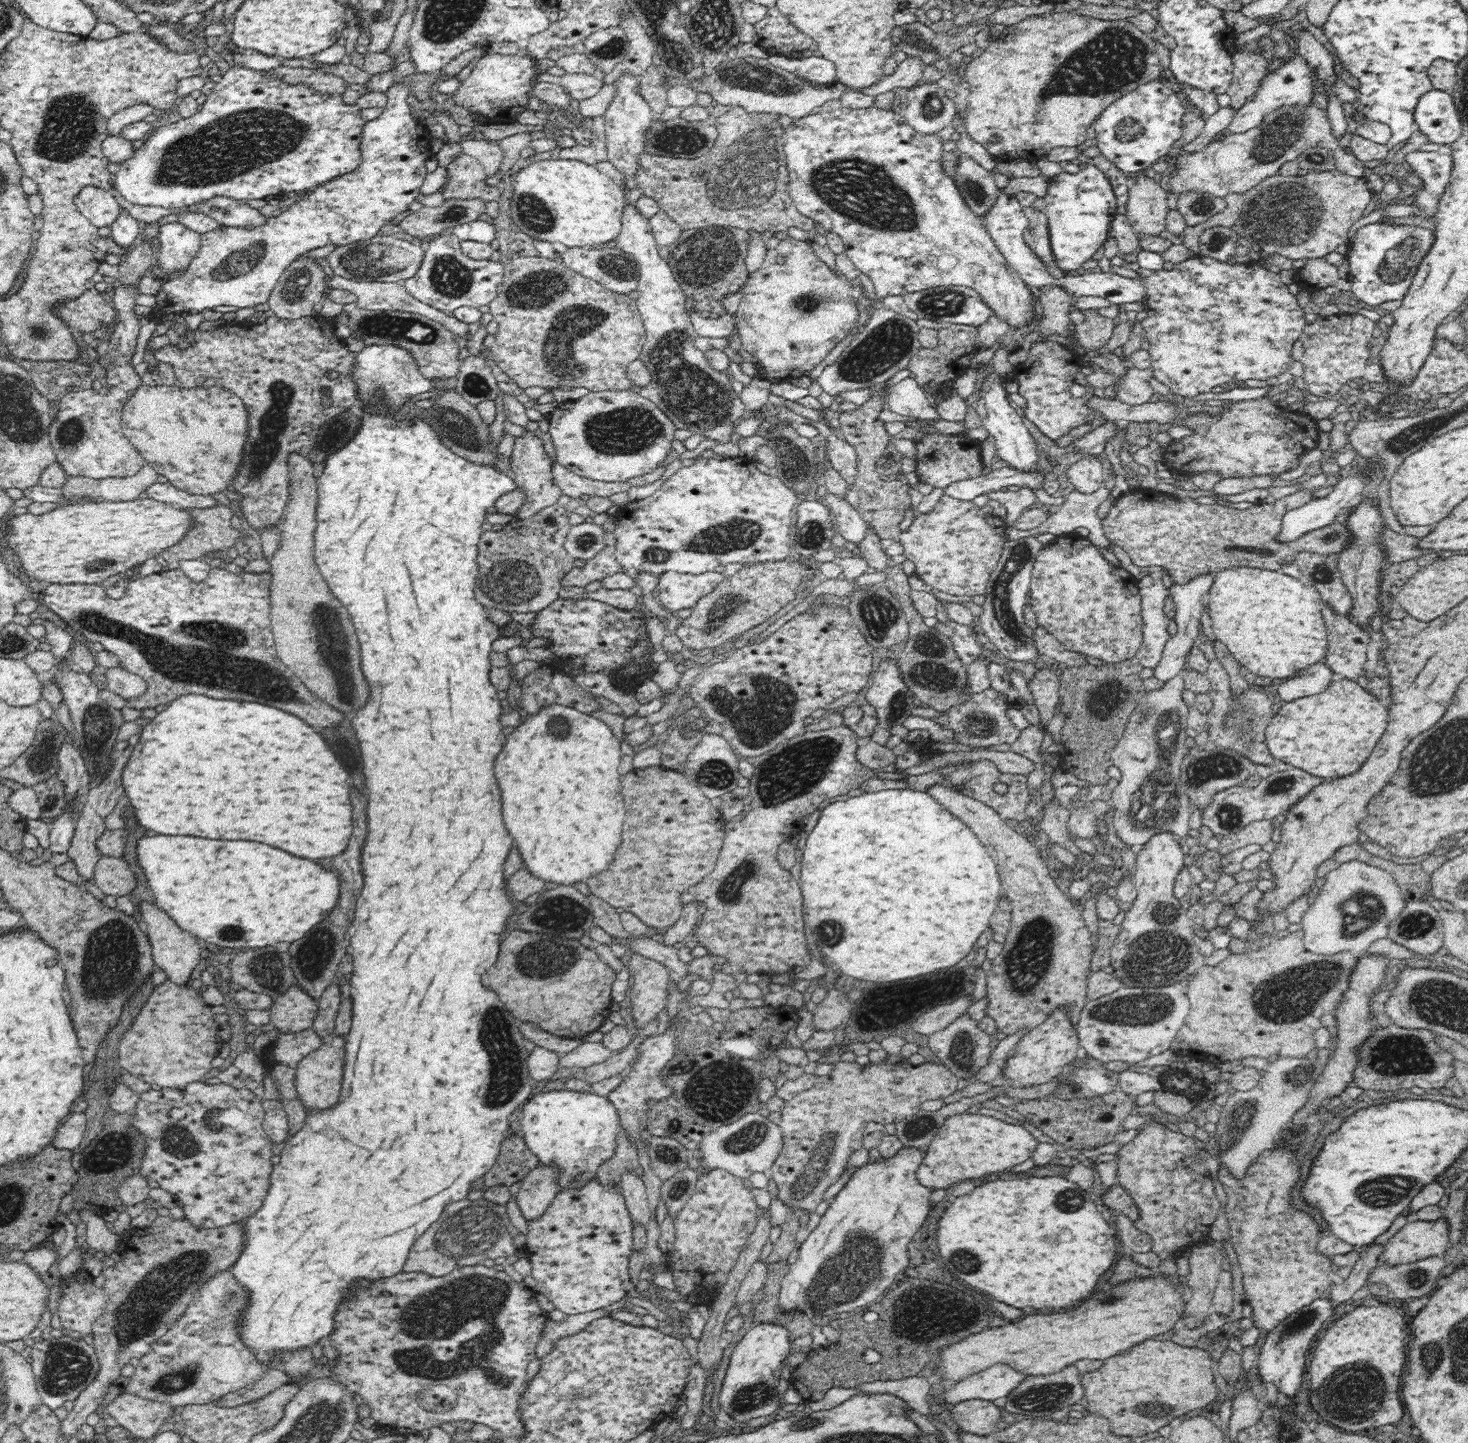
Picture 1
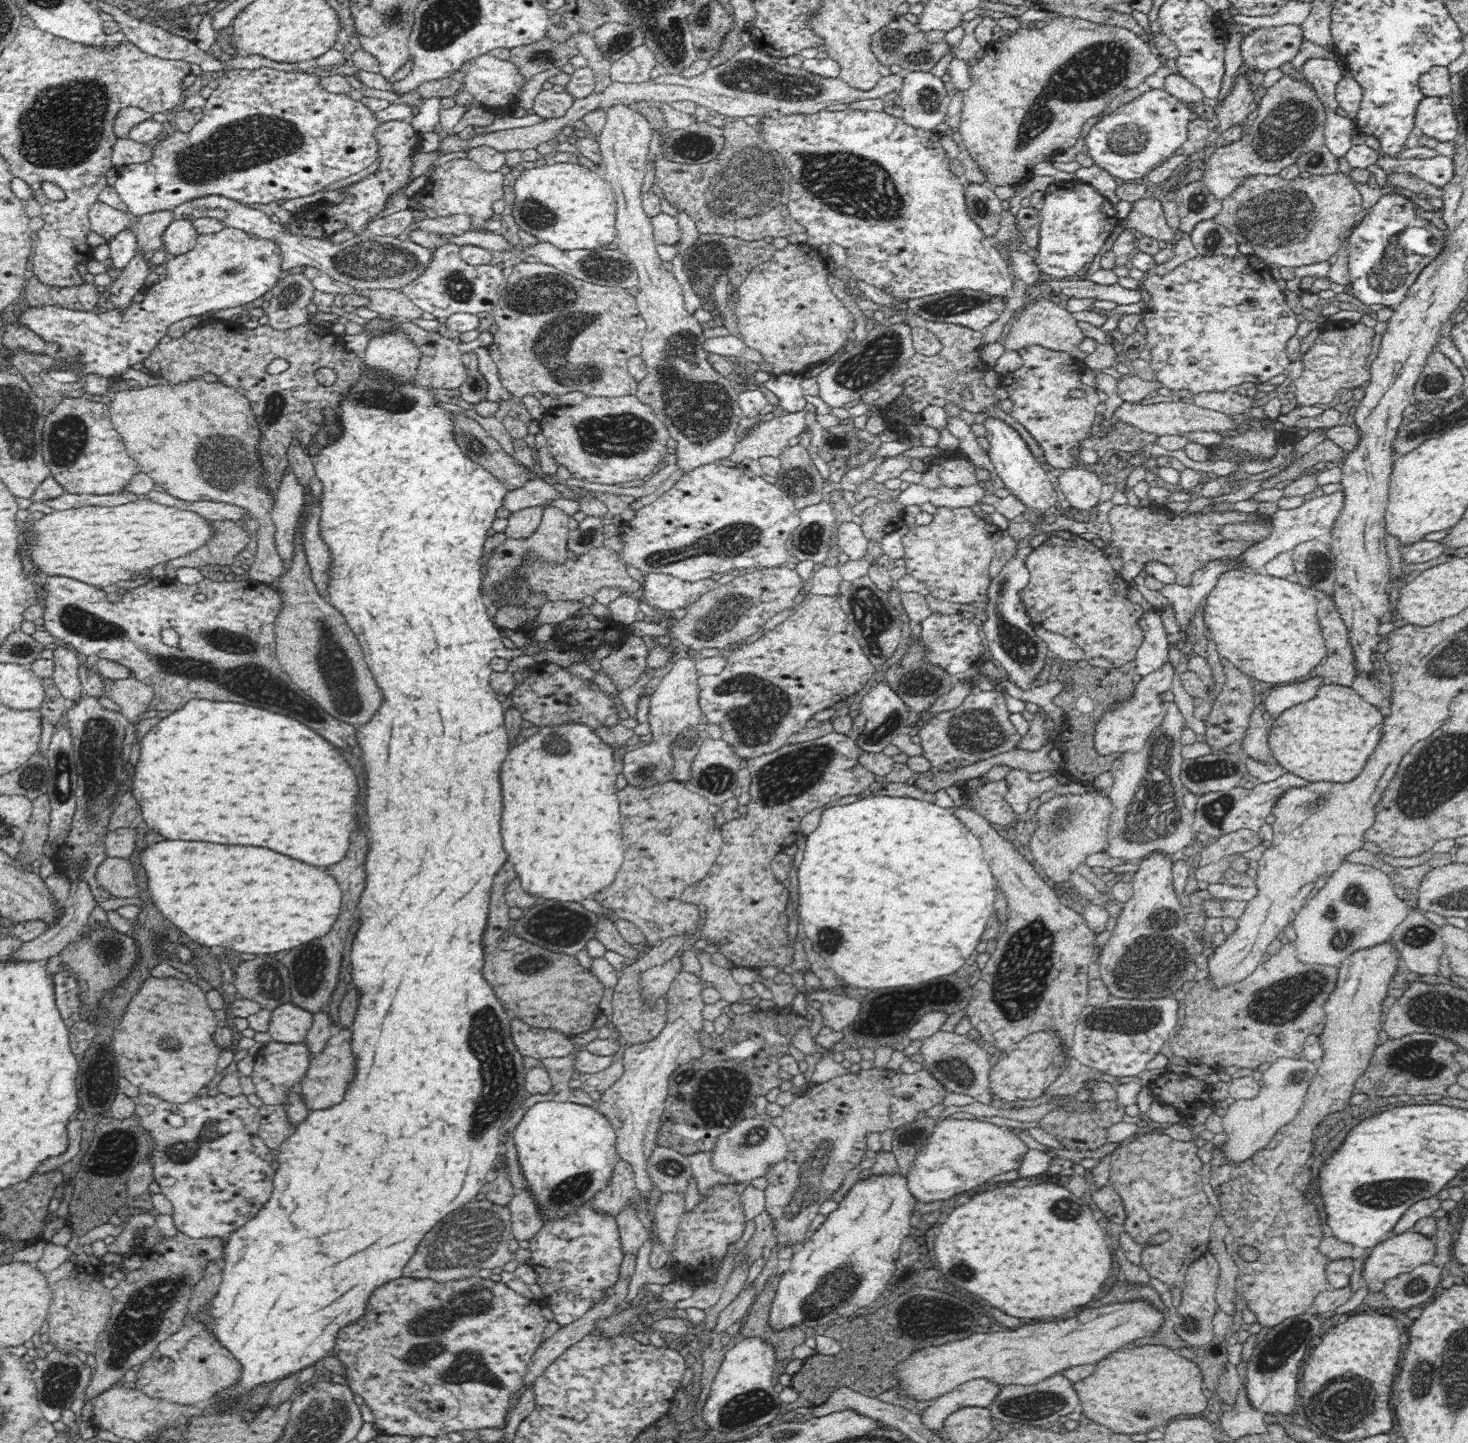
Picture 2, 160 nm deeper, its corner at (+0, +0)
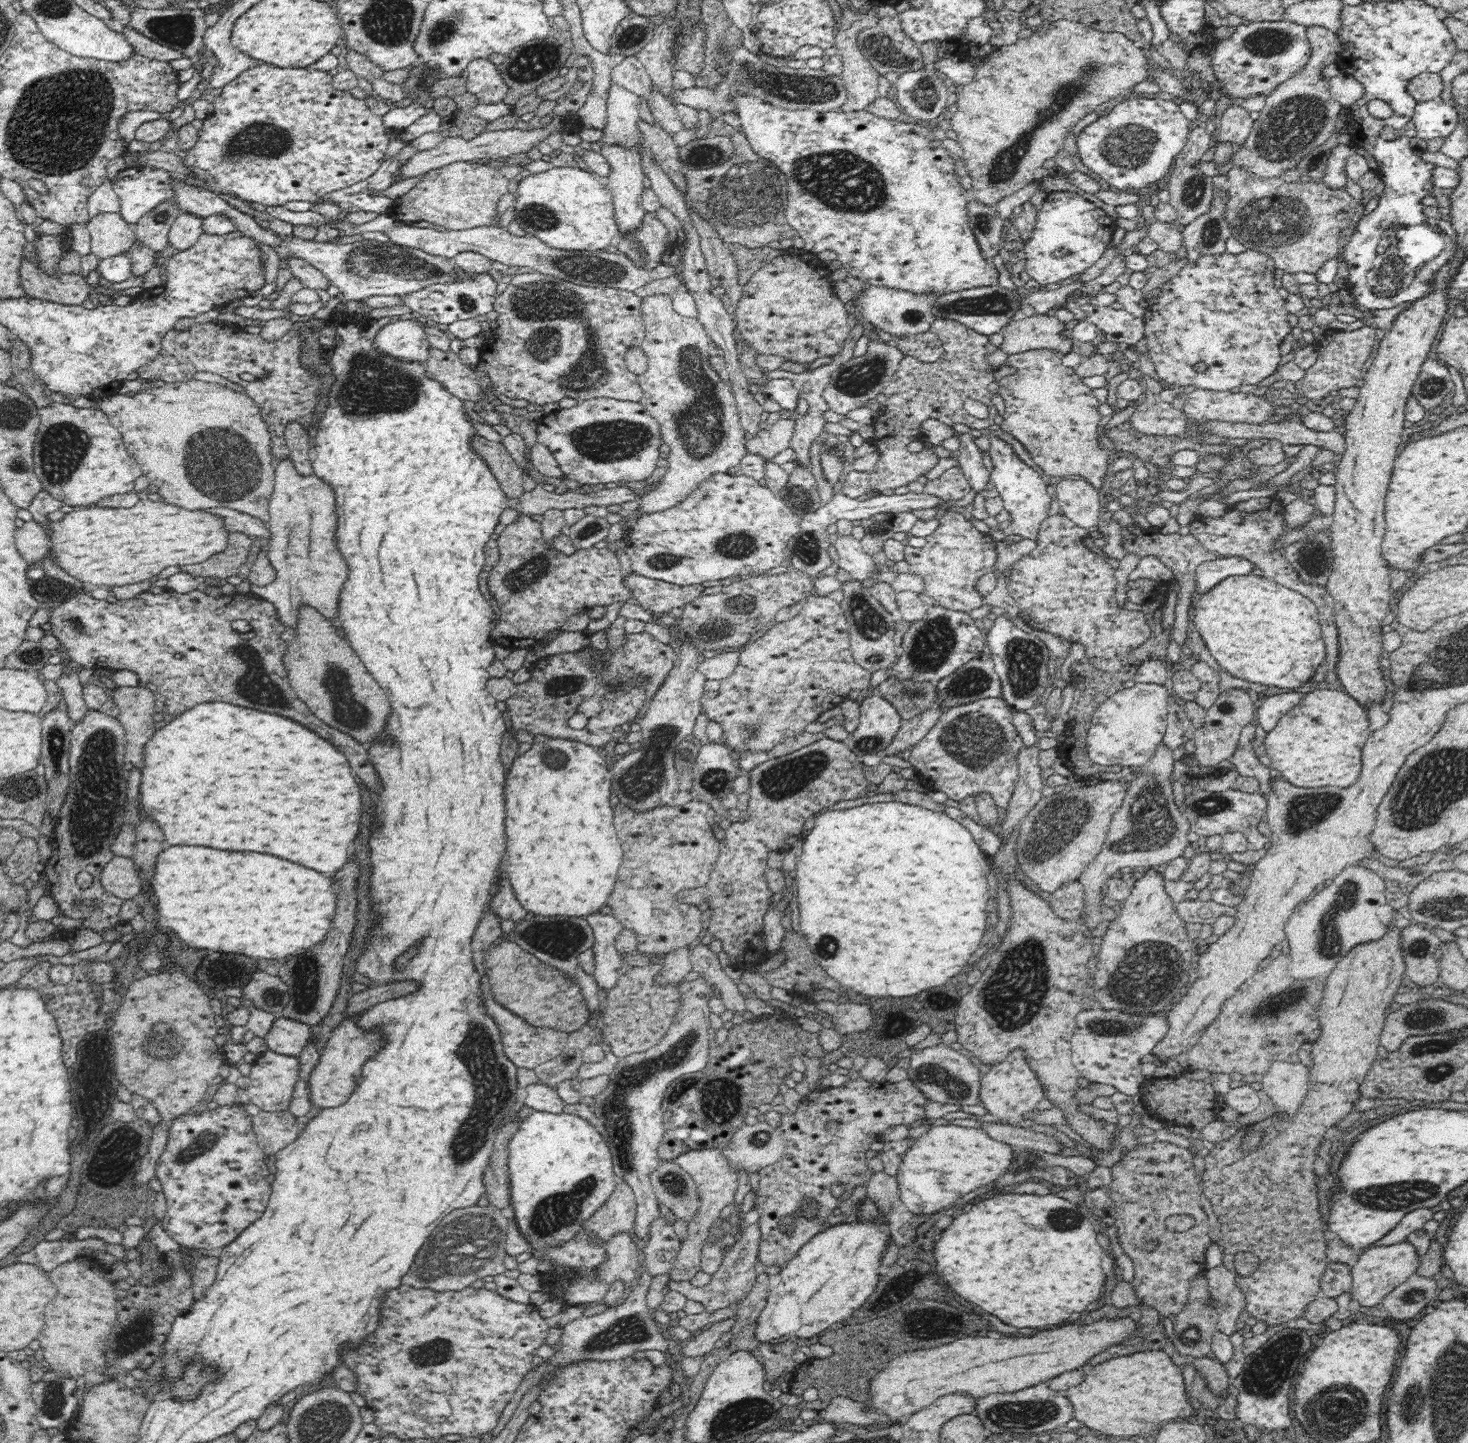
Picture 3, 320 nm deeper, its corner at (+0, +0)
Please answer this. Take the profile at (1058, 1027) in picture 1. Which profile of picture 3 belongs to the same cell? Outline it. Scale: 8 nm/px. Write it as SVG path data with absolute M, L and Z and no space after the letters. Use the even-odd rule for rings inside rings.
M1022 1049L1013 1050L998 1064L992 1065L988 1072L980 1078L978 1098L990 1114L990 1118L998 1123L1016 1124L1018 1121L1034 1113L1038 1102L1044 1099L1044 1089L1034 1071L1022 1055Z

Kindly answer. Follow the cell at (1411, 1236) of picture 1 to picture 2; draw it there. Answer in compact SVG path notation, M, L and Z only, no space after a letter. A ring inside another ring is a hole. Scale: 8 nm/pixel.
M1412 1230L1389 1237L1371 1248L1370 1254L1362 1264L1362 1277L1368 1292L1382 1292L1387 1280L1412 1272L1421 1264L1428 1264L1434 1258L1436 1243L1433 1237L1426 1237Z

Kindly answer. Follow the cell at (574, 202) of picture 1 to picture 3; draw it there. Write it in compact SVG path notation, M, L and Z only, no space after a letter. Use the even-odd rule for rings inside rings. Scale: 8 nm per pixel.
M550 168L546 172L540 174L531 174L530 176L522 179L517 188L517 218L522 227L525 227L528 234L537 235L537 237L545 242L548 246L560 250L602 250L606 246L610 246L610 242L616 241L619 237L619 228L615 221L613 209L613 192L606 177L601 177L596 173L584 172L578 168Z

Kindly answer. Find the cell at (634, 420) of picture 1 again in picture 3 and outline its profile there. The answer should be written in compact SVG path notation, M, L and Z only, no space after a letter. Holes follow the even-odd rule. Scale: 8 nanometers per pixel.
M594 398L591 400L578 401L577 404L571 408L565 410L558 410L552 414L548 414L546 418L542 418L538 424L536 424L536 436L537 442L543 444L554 455L554 459L558 463L562 476L569 478L570 480L576 480L580 485L588 484L608 484L608 482L640 482L640 480L646 480L648 476L652 476L652 472L657 467L658 458L660 458L660 444L663 443L660 433L659 423L647 412L642 406L642 403L638 402L622 402L622 400L613 400L612 398Z

